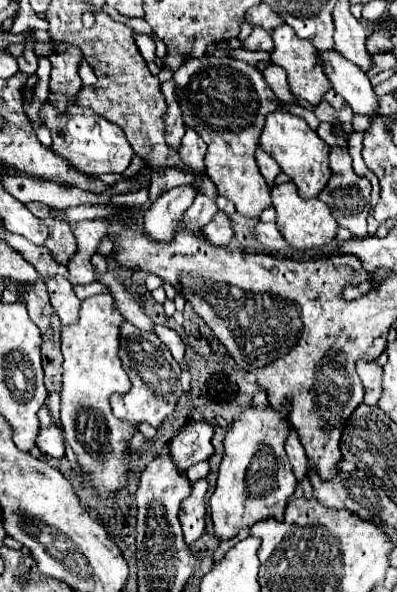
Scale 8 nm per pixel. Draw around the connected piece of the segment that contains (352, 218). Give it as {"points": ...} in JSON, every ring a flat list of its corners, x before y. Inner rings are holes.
{"points":[[332,147,330,151,330,169,332,169,332,177,328,181,328,185,324,187,324,191,320,193,320,201,324,201,334,219,338,221,340,227,348,229,350,233,354,233,356,237,366,237,368,231,366,231,366,219,368,219,368,213,370,213,370,181,366,177,358,177,352,169,352,159,350,159,350,153,346,149,338,149,338,147]]}

